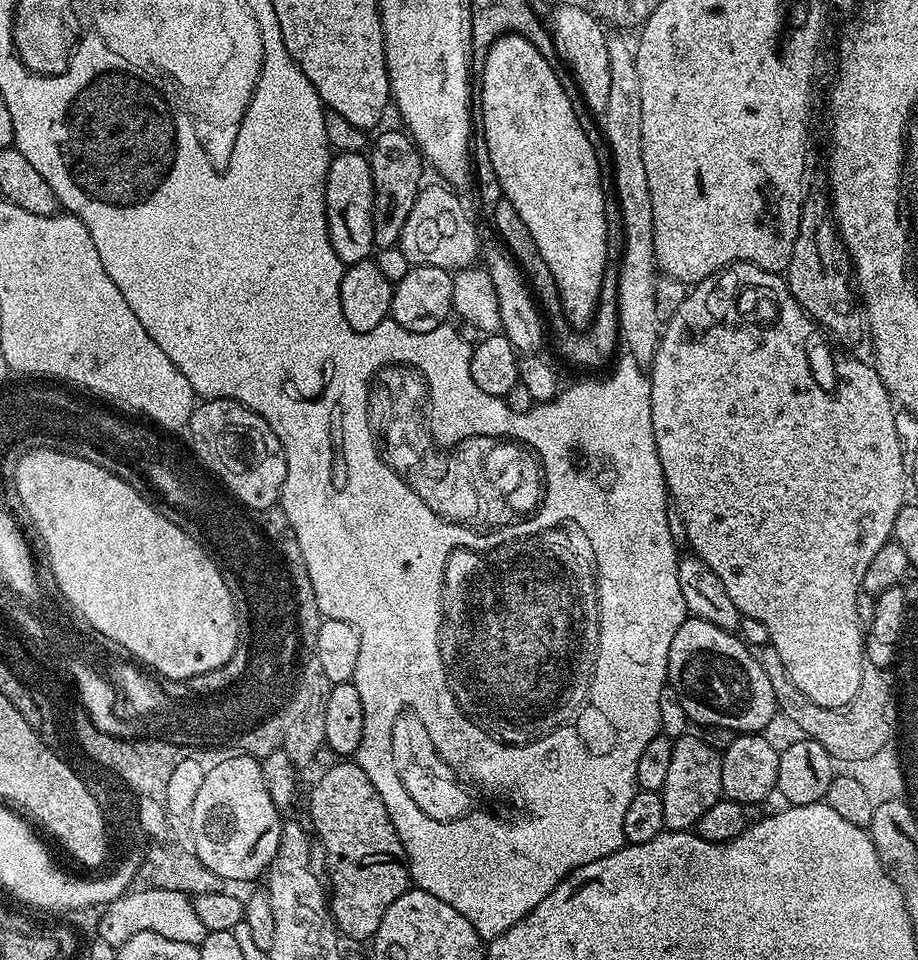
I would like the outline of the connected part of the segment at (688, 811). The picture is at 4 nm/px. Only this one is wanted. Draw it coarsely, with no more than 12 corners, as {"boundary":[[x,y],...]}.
{"boundary":[[673,743],[659,791],[665,829],[687,832],[722,798],[721,753]]}

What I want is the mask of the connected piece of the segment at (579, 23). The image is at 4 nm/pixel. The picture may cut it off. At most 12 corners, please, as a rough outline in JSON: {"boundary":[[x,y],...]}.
{"boundary":[[583,3],[560,4],[550,31],[582,104],[610,95],[605,25]]}

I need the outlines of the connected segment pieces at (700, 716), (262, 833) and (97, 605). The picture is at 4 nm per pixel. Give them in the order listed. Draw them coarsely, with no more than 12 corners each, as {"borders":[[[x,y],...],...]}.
{"borders":[[[694,615],[668,684],[693,725],[760,734],[778,715],[757,653]],[[257,757],[211,765],[195,851],[226,882],[267,871],[282,812]],[[36,452],[59,595],[159,677],[240,623],[212,557],[129,481]]]}

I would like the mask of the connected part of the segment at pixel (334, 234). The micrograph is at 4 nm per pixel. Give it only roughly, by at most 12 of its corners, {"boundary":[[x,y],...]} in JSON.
{"boundary":[[364,152],[326,174],[330,246],[345,264],[374,252],[374,178]]}

